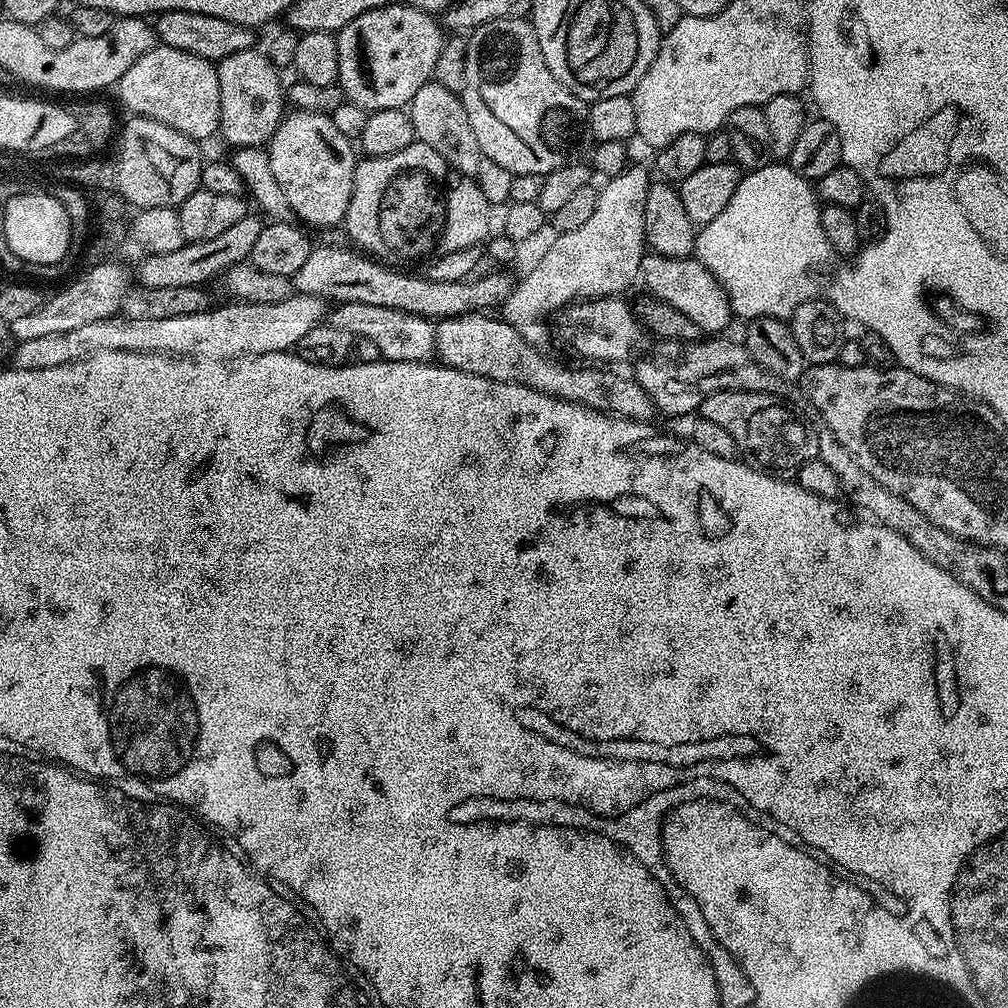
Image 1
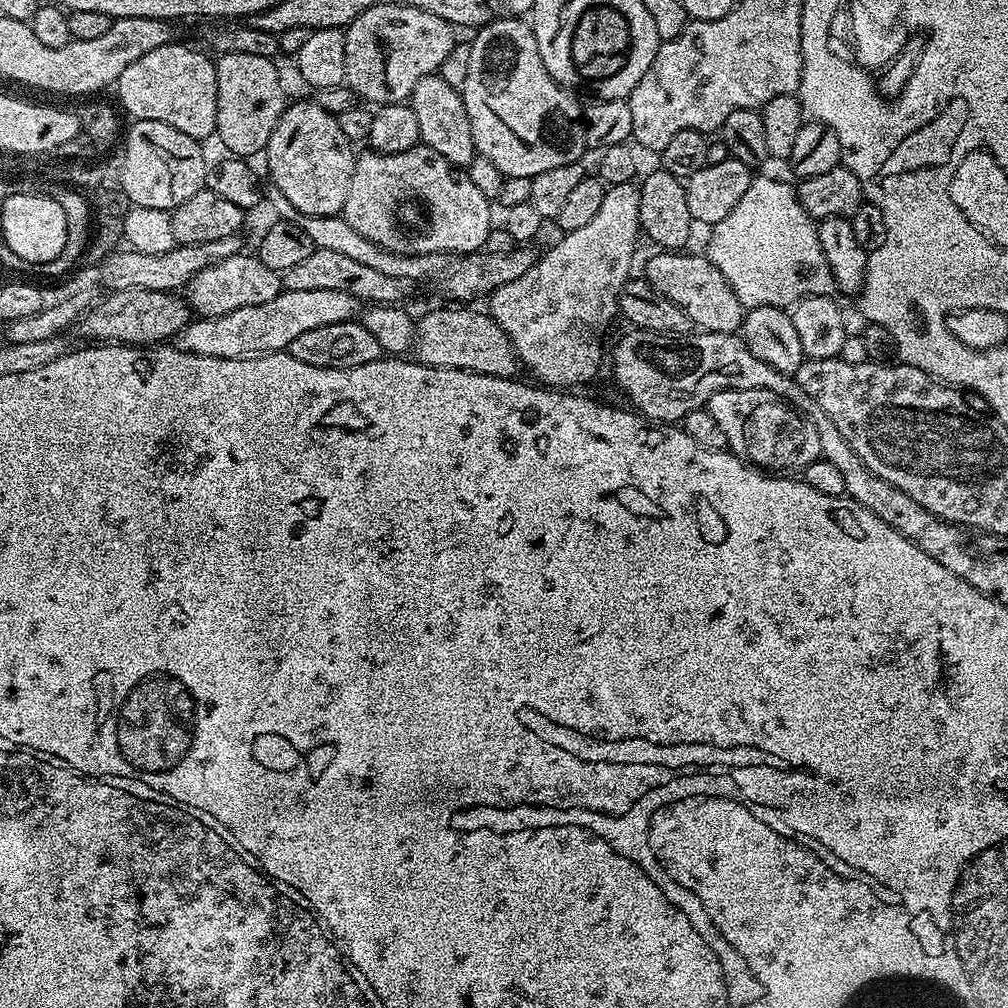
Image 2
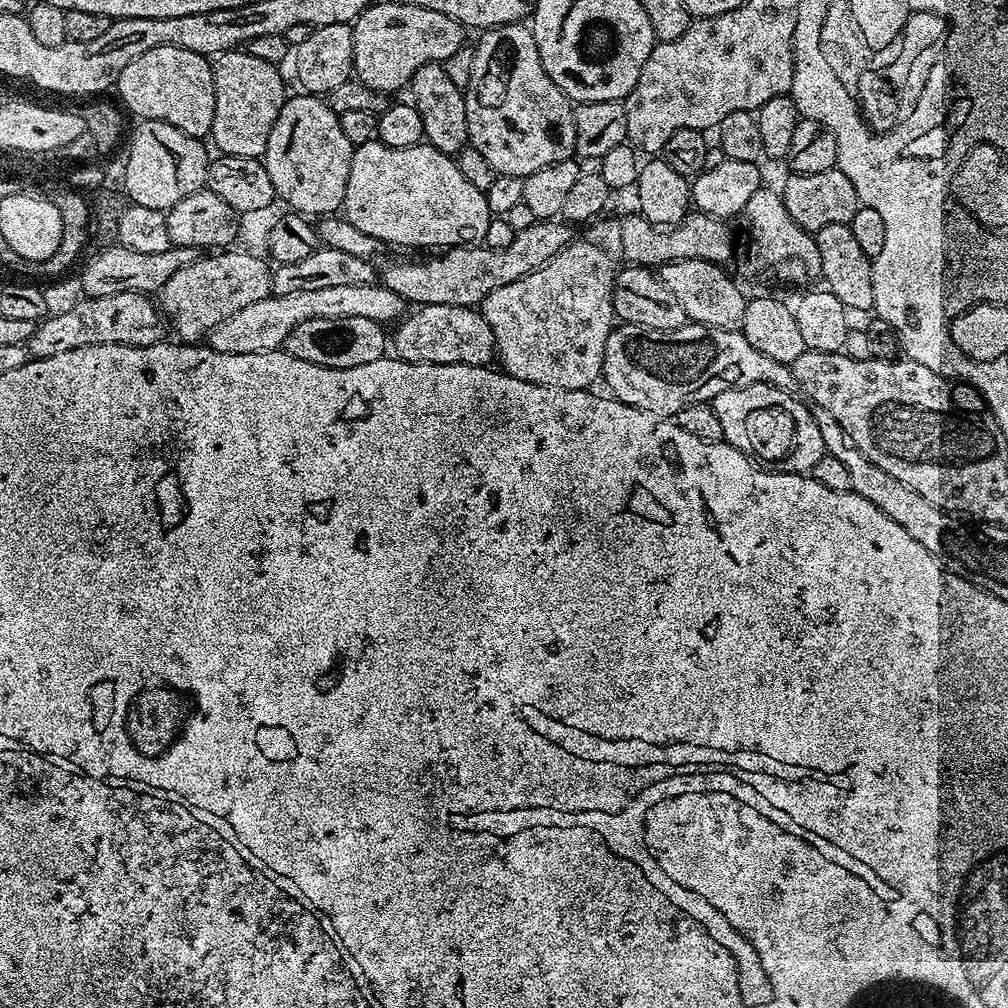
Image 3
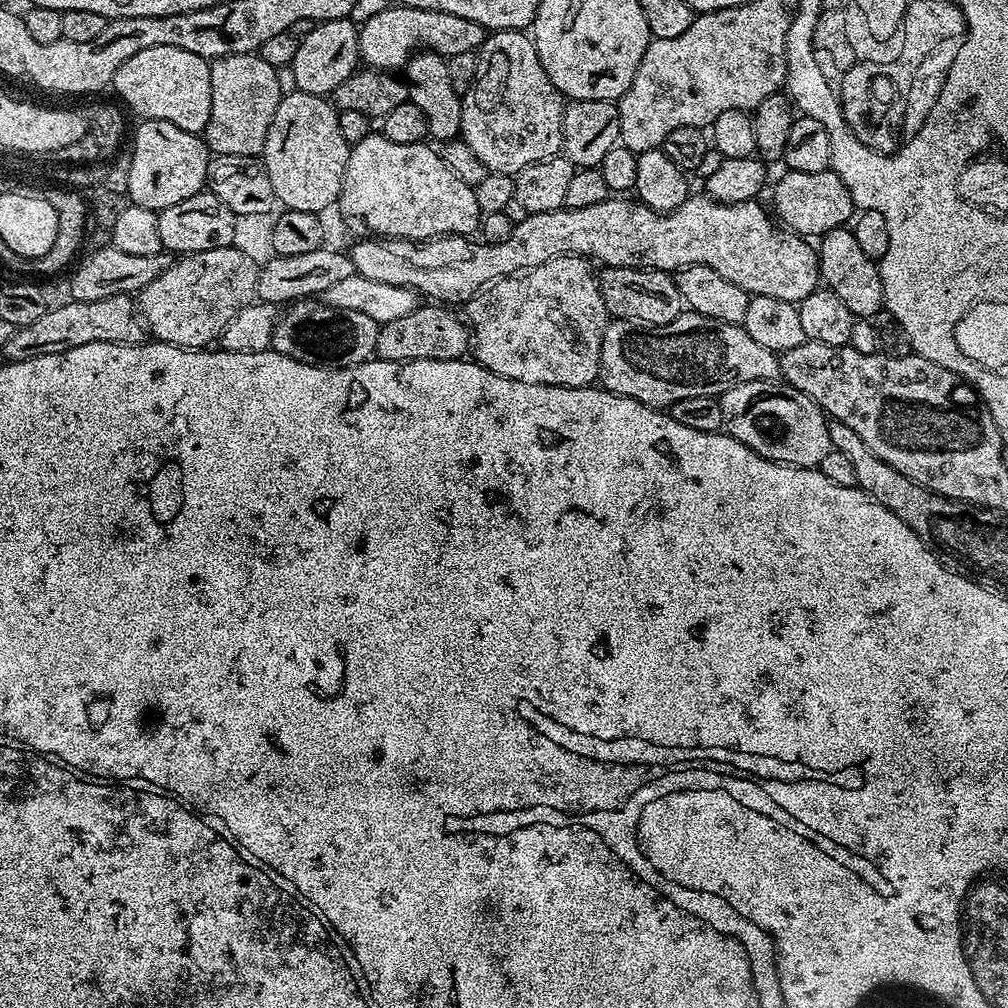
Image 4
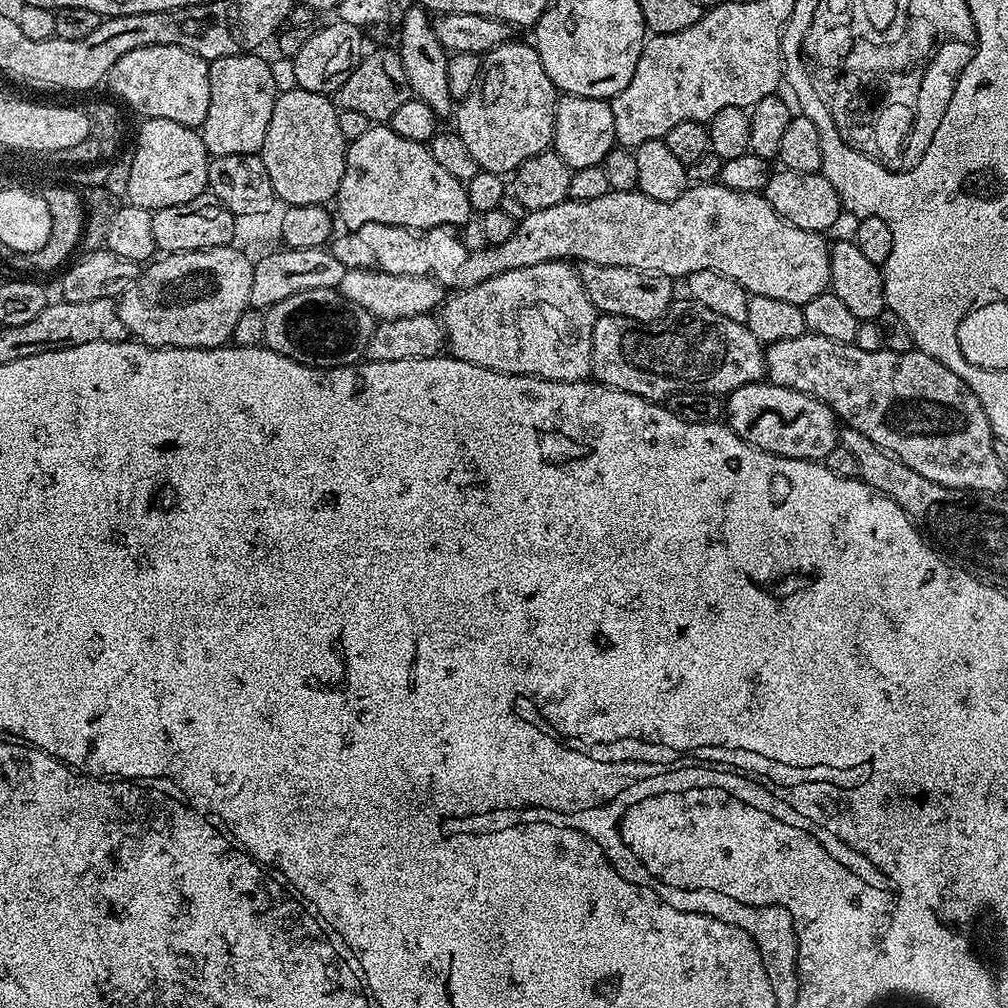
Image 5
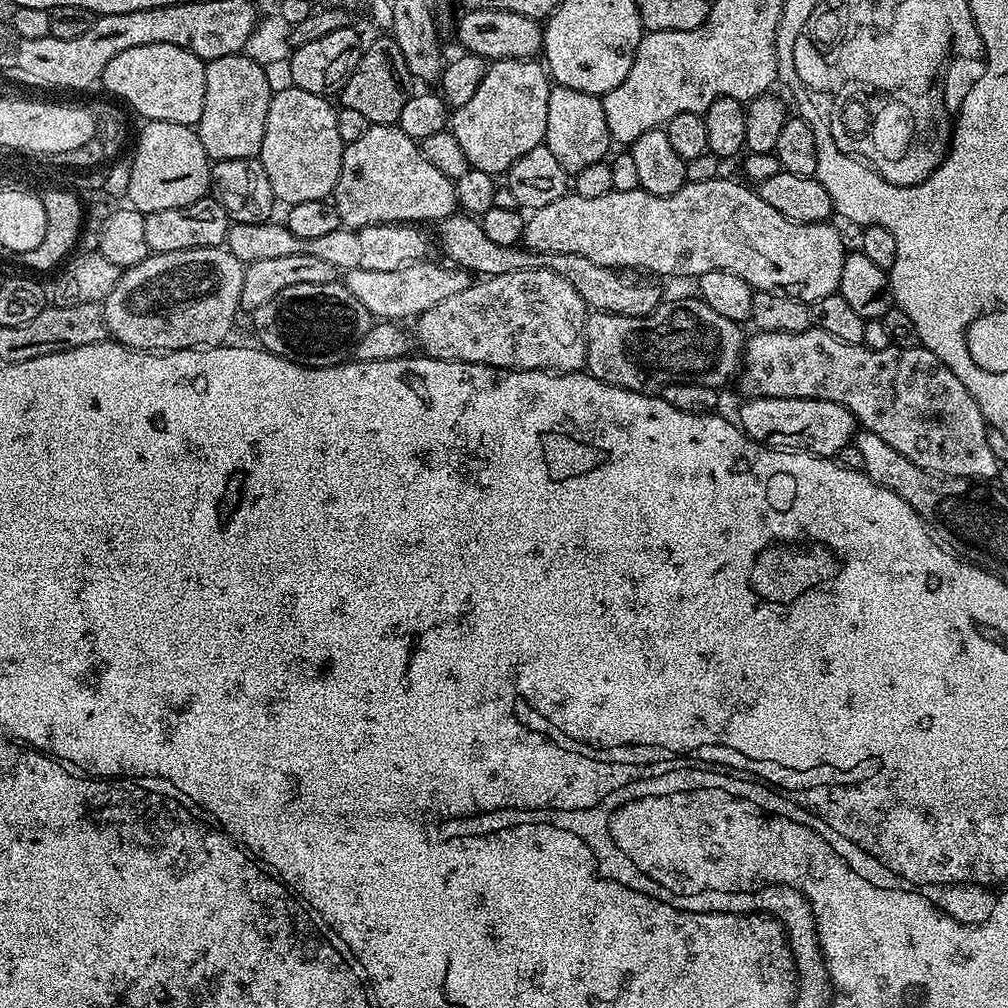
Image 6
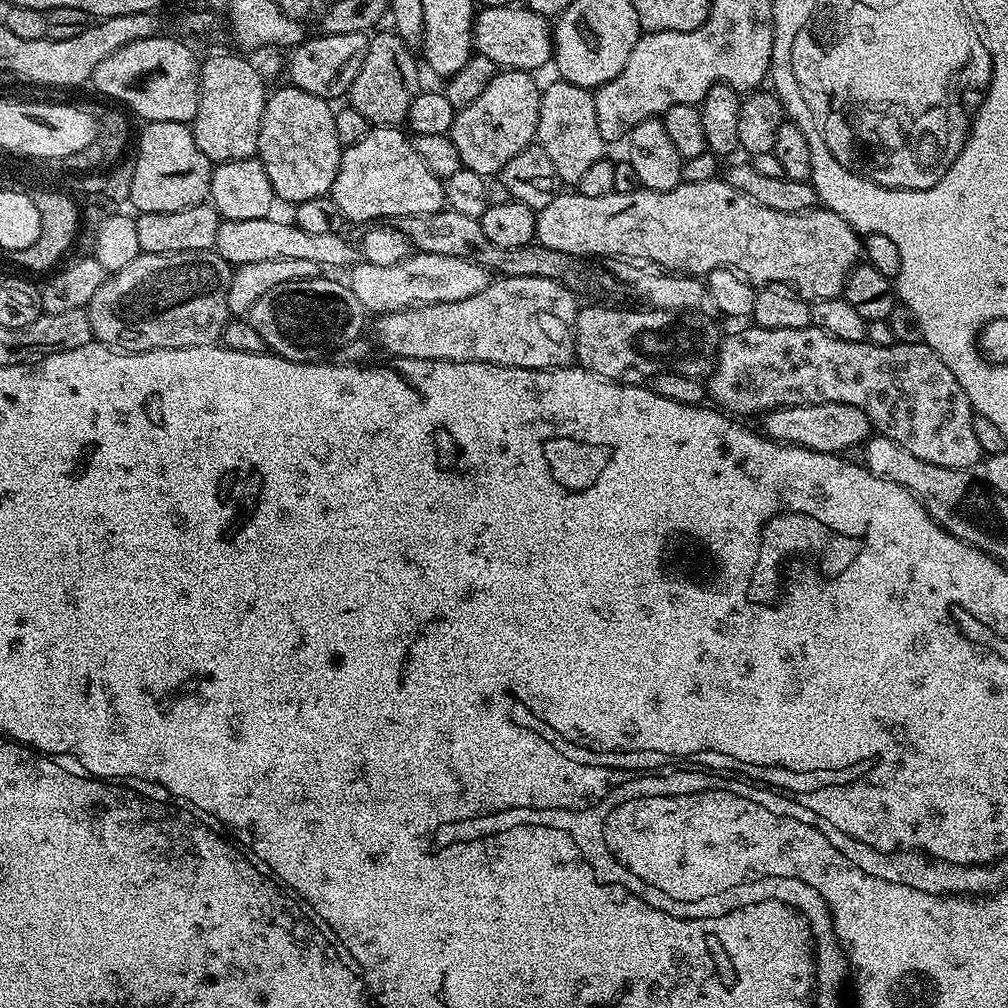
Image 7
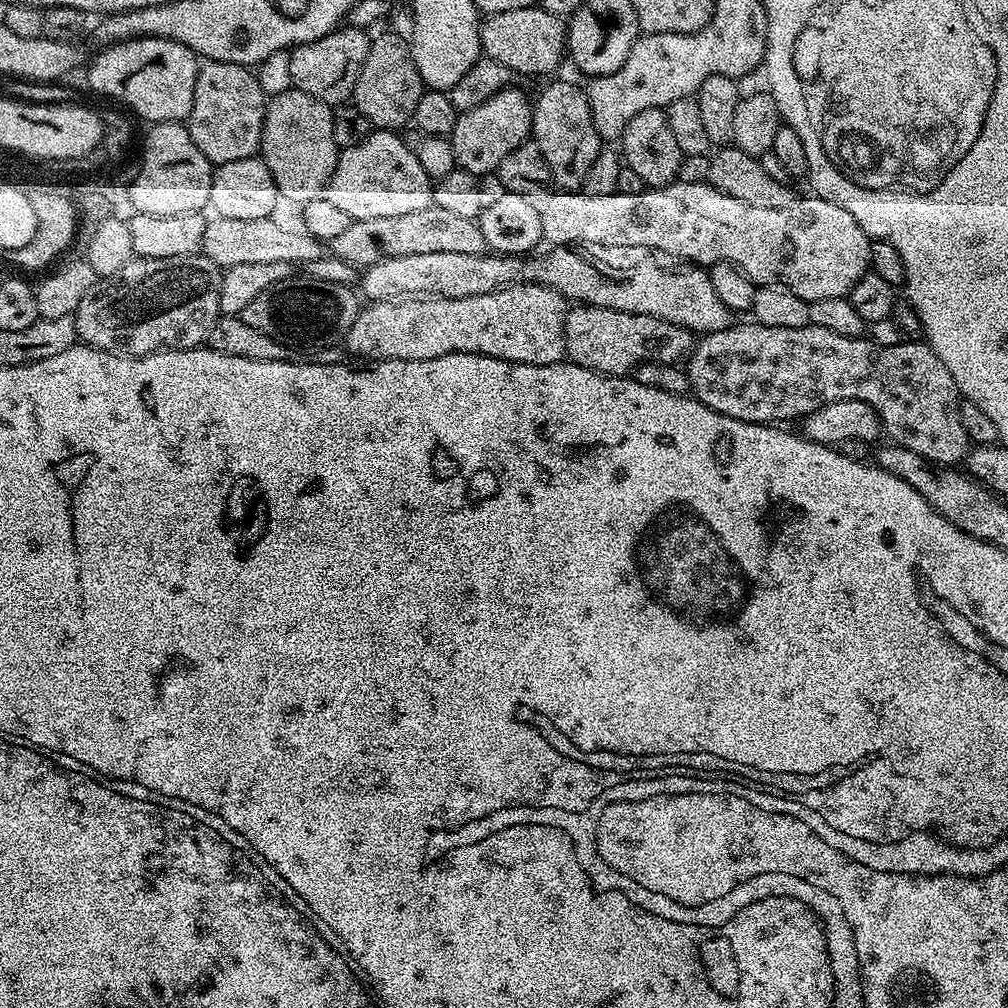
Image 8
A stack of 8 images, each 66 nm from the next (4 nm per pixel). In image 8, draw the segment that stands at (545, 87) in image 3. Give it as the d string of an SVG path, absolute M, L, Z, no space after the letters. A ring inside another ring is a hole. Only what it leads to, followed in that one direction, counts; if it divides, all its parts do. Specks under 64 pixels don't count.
M516 86L504 88L498 94L486 98L486 102L482 102L482 106L474 106L474 110L466 110L457 115L456 125L450 137L454 146L456 167L465 168L467 172L478 178L485 176L488 172L495 172L500 167L502 158L506 158L506 154L510 154L510 150L522 146L531 137L533 101L530 96L528 100L527 94L519 92L518 88Z

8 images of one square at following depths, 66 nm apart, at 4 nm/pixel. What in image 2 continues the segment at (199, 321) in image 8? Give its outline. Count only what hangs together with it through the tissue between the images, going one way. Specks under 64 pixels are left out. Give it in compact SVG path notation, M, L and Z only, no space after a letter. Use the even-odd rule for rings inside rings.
M237 254L214 266L206 266L206 270L198 270L198 274L190 278L186 285L186 299L197 317L230 314L230 310L242 310L242 306L262 306L262 302L270 302L270 298L282 291L281 273L270 270L259 255L244 255Z

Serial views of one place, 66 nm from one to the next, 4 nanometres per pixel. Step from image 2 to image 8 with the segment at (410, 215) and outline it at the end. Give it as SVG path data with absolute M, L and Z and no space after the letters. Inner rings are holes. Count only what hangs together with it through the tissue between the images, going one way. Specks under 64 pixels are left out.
M374 130L358 146L339 149L334 166L334 174L330 178L326 195L334 206L338 206L353 220L366 218L398 218L398 214L411 214L417 210L426 210L432 202L434 182L422 170L418 158L408 149L408 141L403 135L392 130Z

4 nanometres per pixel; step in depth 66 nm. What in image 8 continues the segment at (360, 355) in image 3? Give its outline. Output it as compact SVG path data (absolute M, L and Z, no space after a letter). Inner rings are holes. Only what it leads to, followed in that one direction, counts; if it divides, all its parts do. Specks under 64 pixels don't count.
M307 274L293 275L287 280L262 290L258 298L252 299L246 310L239 314L242 322L263 334L269 341L285 344L288 348L331 348L345 339L359 314L362 304L356 301L357 293L347 284L316 280Z

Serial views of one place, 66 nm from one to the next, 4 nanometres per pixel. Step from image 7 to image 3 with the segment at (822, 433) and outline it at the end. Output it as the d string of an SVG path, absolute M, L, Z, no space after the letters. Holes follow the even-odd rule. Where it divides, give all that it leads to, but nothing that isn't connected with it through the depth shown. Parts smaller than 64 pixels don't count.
M751 384L722 390L710 403L718 414L724 440L773 469L808 474L825 454L818 422L814 422L814 414L800 396L791 396L769 384Z

